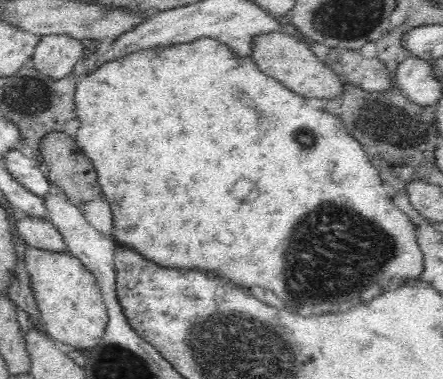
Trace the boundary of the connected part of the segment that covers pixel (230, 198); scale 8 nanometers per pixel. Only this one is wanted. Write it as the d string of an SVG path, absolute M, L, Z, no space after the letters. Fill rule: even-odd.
M199 39L194 43L173 47L155 47L141 51L139 56L131 54L123 59L105 62L92 73L86 73L78 81L74 94L75 110L80 122L74 136L83 154L93 162L101 190L113 208L115 228L111 230L110 238L137 250L147 260L153 260L165 268L199 268L205 272L215 272L231 284L243 284L241 290L245 292L255 292L255 288L271 290L279 298L279 308L287 308L301 316L321 316L341 310L345 312L353 306L371 302L375 296L383 294L383 284L379 284L383 278L387 282L395 276L419 278L424 271L424 254L417 244L415 224L387 195L380 172L367 159L361 143L347 133L341 119L325 109L313 110L305 99L304 96L293 94L293 91L287 90L275 79L263 76L251 57L233 55L223 43L215 39ZM269 206L289 206L289 218L287 208L283 212L285 216L265 216Z

